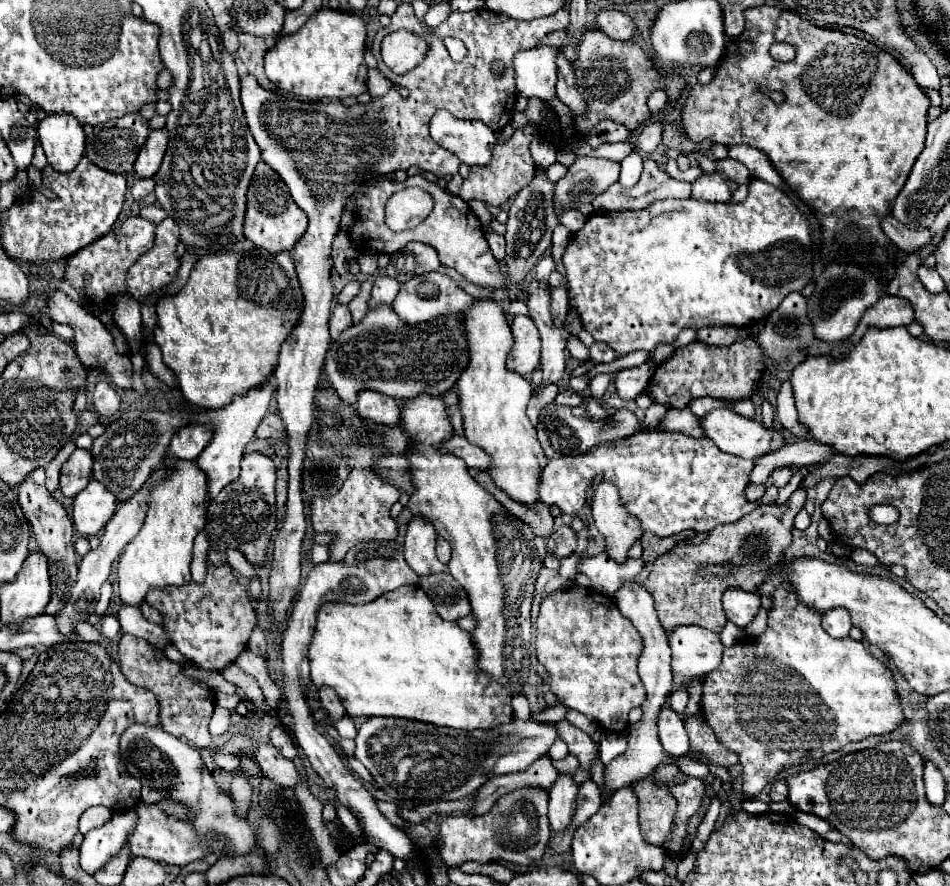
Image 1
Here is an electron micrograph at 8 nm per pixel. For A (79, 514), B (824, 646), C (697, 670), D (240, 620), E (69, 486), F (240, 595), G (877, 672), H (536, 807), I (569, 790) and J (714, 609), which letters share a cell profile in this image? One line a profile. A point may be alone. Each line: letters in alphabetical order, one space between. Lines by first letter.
A
B G
C
D F
E
H
I
J

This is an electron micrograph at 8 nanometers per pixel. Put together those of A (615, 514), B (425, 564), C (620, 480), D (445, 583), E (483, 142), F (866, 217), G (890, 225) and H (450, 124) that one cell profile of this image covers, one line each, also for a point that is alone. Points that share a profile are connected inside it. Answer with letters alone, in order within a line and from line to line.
A
B
C
D
E H
F
G

